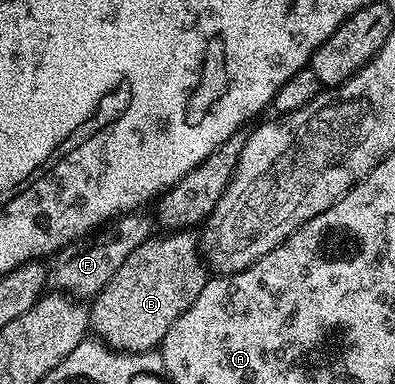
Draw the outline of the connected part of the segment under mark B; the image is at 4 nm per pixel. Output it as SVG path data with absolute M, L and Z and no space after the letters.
M166 231L161 235L151 235L124 259L120 271L112 275L89 308L93 332L105 344L124 353L157 350L172 323L196 303L196 295L204 291L208 280L208 266L197 232Z

